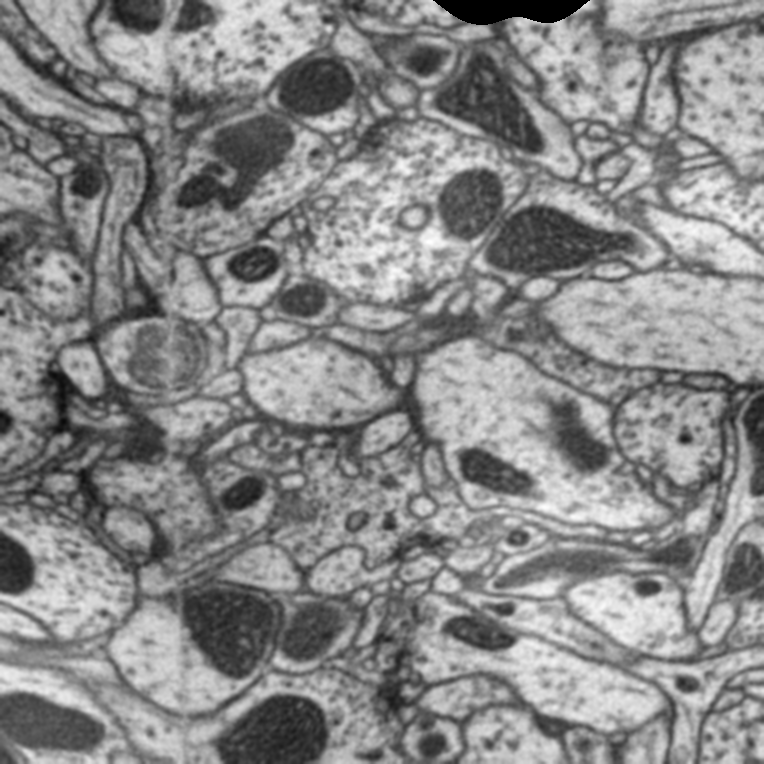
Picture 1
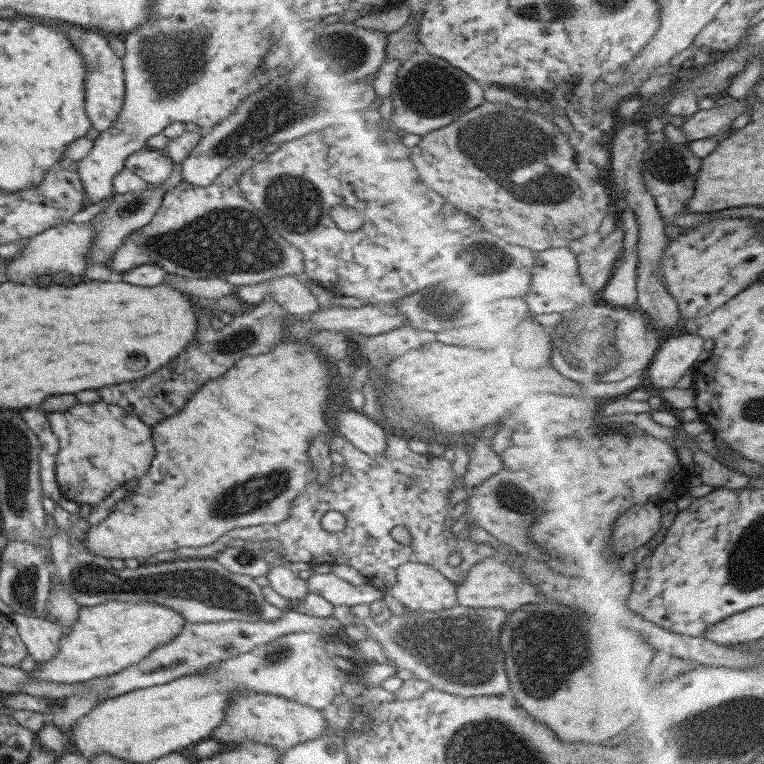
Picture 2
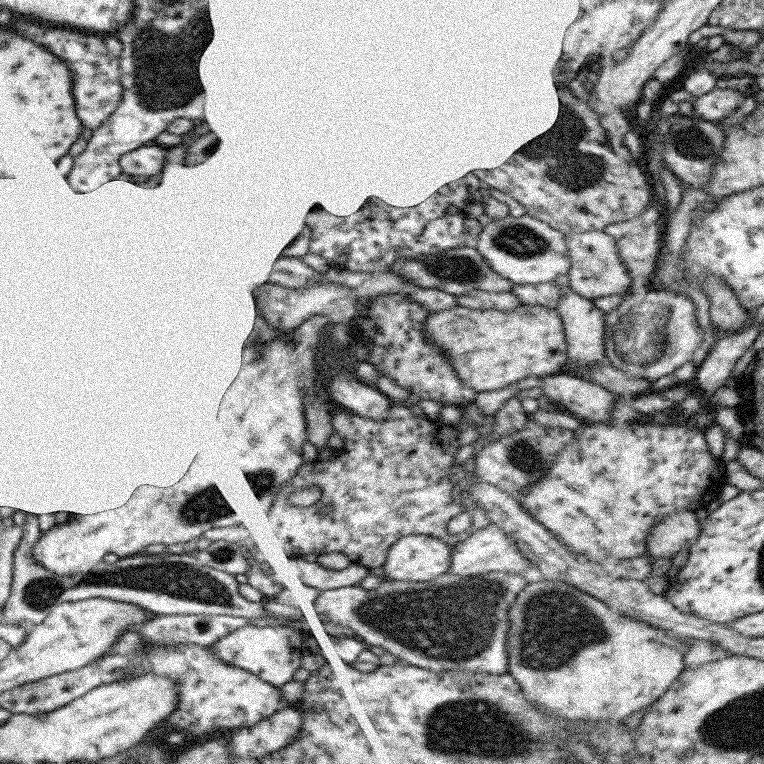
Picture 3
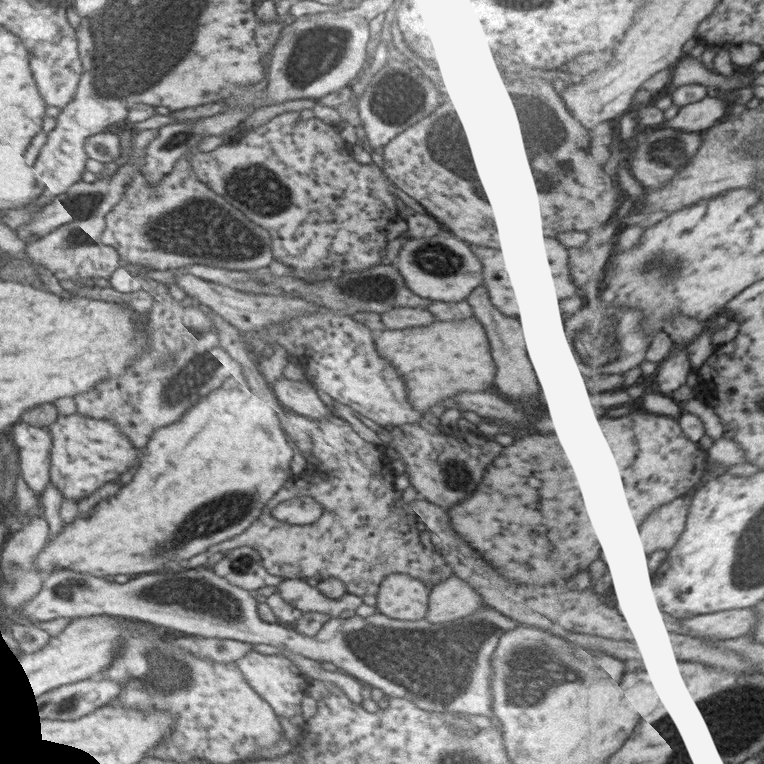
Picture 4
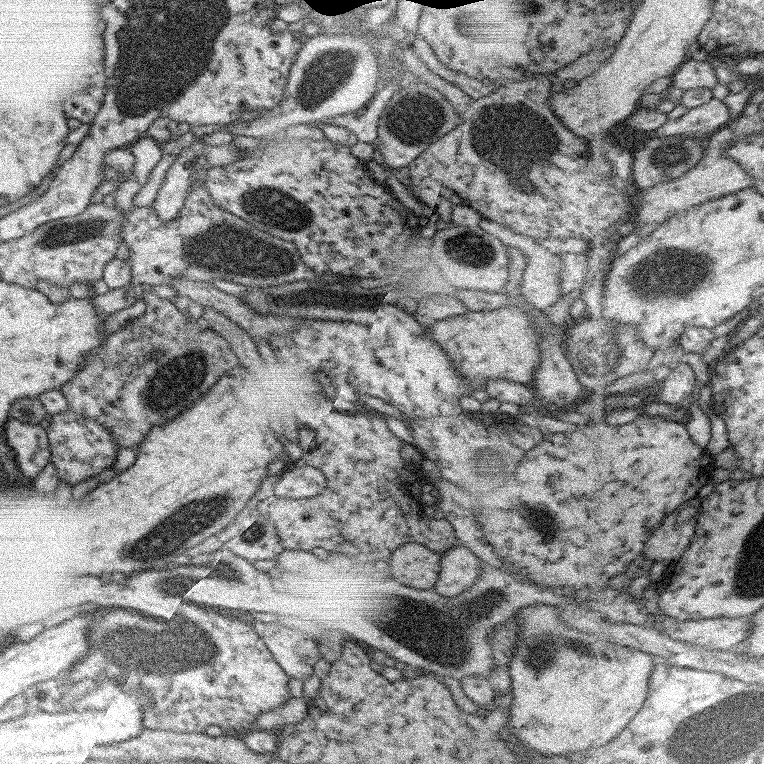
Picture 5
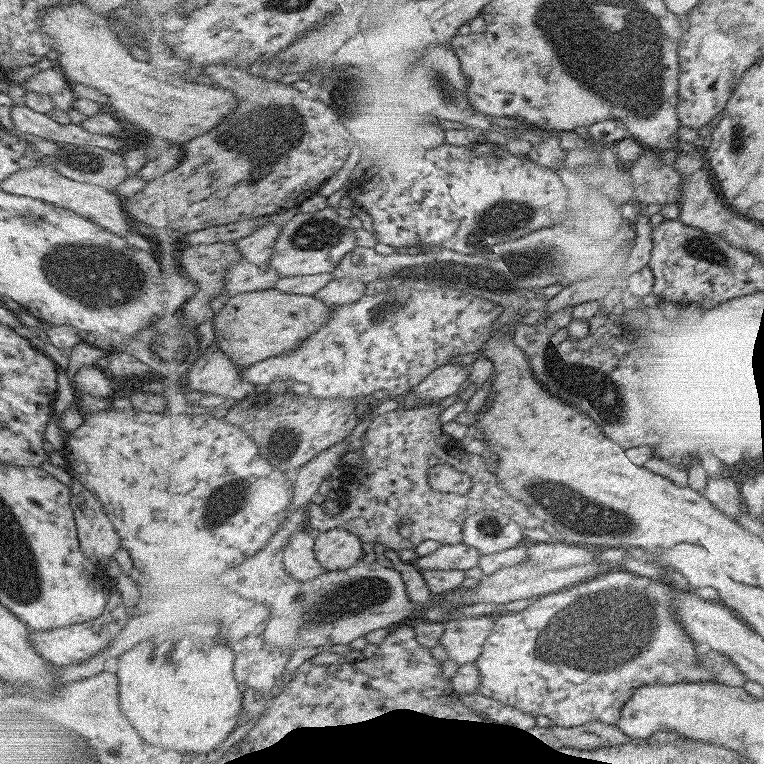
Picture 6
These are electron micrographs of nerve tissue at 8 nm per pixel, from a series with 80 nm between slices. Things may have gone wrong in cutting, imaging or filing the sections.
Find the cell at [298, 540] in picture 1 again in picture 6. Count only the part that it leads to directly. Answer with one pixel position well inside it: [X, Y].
[388, 500]

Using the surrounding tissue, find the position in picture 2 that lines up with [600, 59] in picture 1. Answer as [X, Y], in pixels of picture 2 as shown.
[172, 59]

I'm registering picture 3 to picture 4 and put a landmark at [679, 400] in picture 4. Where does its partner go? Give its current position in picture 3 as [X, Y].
[713, 408]

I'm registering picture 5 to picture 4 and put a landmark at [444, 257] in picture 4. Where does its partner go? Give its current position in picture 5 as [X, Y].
[486, 250]

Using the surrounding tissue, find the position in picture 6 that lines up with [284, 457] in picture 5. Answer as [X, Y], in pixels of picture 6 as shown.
[456, 432]

